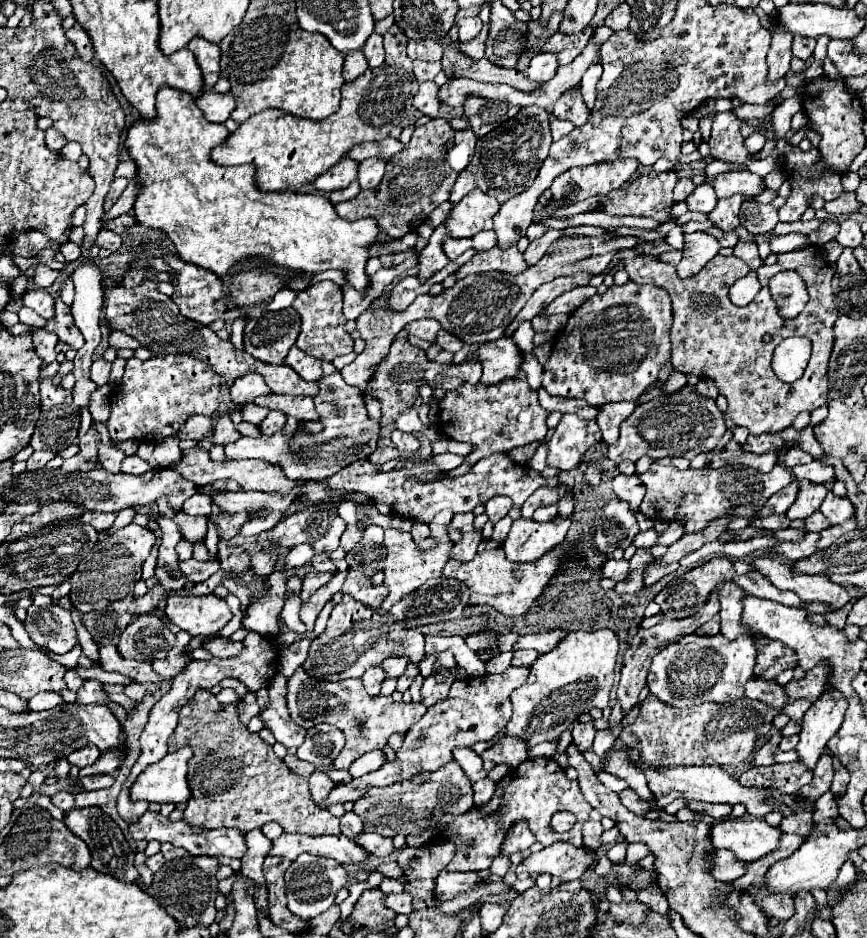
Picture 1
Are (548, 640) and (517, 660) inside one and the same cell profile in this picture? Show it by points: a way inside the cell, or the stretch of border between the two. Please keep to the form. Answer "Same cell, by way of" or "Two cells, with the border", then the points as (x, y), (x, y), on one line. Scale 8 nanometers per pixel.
Two cells, with the border (513, 651), (535, 650), (536, 652), (539, 652), (539, 655)

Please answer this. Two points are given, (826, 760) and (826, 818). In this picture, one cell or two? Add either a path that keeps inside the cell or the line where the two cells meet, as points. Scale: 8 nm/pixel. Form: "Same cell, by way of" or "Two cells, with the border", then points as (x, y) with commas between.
Two cells, with the border (813, 806), (815, 801), (817, 801), (817, 799), (820, 798), (822, 794), (825, 794), (826, 792), (830, 791)

